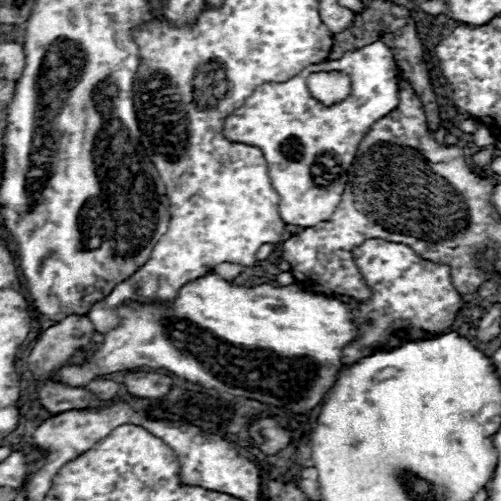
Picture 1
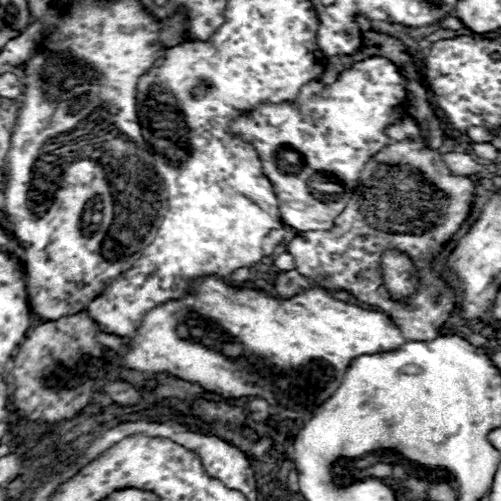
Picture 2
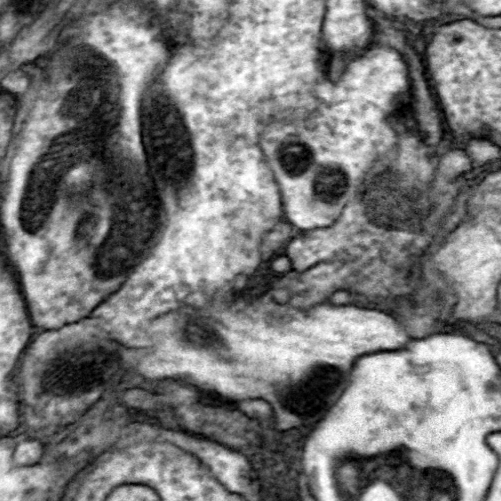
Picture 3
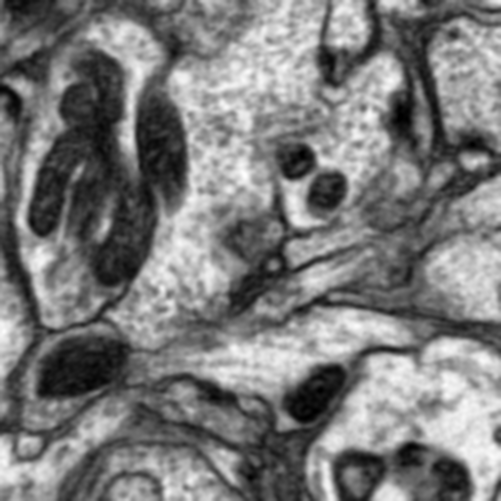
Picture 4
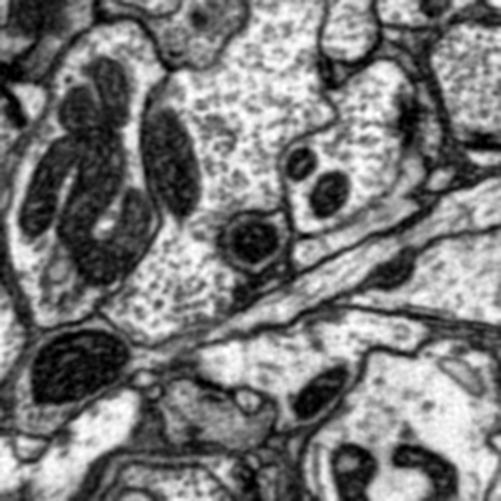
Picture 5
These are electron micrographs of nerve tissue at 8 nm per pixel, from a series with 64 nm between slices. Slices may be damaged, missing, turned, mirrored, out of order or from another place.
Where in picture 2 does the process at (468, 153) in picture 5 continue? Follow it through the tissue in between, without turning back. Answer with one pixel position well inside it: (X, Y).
(487, 151)

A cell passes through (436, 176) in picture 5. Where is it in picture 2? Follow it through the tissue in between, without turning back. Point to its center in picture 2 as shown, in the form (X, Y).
(459, 164)

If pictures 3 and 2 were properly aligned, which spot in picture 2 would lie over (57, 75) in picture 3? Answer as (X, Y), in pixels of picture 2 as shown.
(49, 84)

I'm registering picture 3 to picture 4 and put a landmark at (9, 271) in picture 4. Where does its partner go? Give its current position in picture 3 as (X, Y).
(0, 269)

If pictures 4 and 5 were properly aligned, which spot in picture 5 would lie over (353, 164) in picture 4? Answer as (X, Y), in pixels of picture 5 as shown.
(355, 160)

